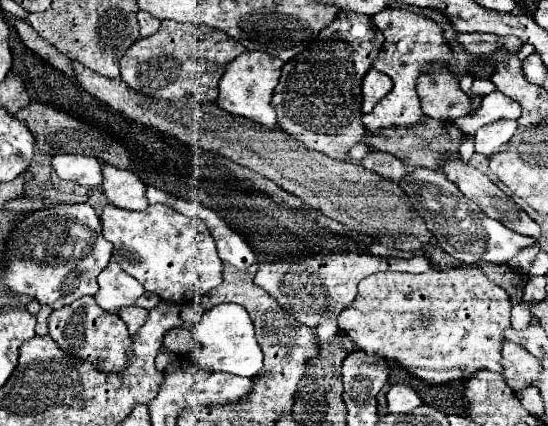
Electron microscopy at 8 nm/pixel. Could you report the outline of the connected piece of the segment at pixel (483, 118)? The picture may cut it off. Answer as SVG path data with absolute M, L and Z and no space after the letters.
M491 92L483 96L483 104L479 110L455 120L455 124L465 134L475 134L485 124L491 124L497 120L517 120L519 114L521 114L521 106L513 98L505 96L503 92Z

